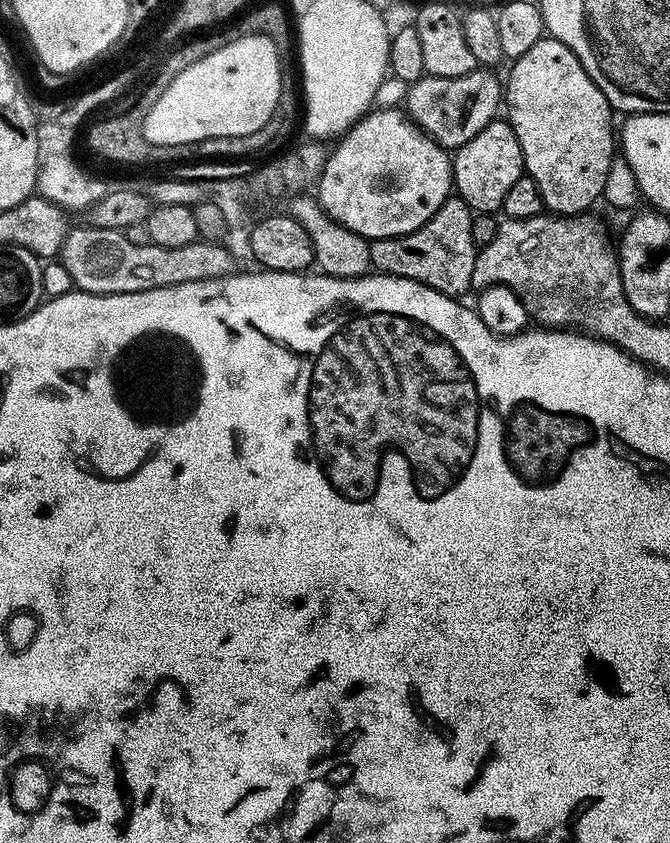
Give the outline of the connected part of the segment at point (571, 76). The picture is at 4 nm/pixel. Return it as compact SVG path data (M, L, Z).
M545 38L534 42L526 54L511 61L512 69L506 80L506 119L512 125L518 138L518 146L522 146L524 155L524 171L540 191L545 209L557 216L578 216L589 211L588 208L599 197L603 197L607 174L614 161L614 109L608 103L606 94L598 90L598 86L586 74L582 62L562 42Z

